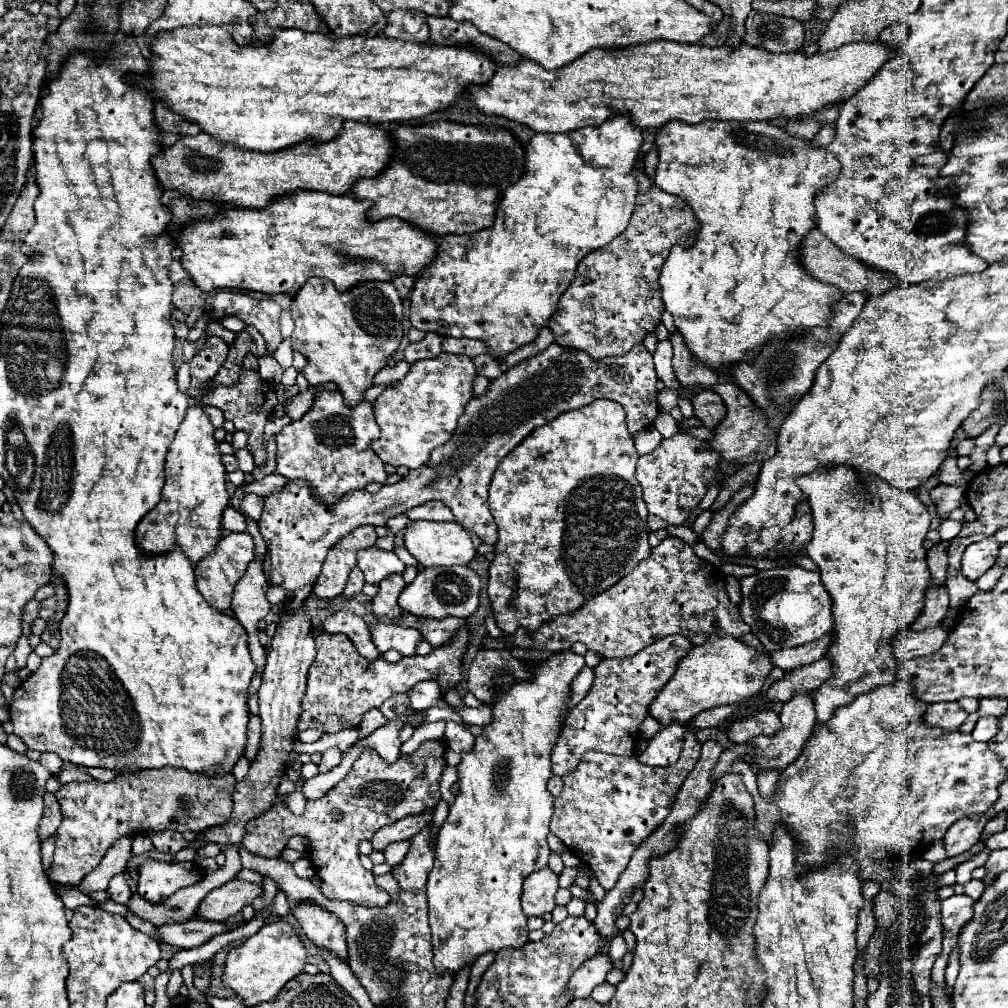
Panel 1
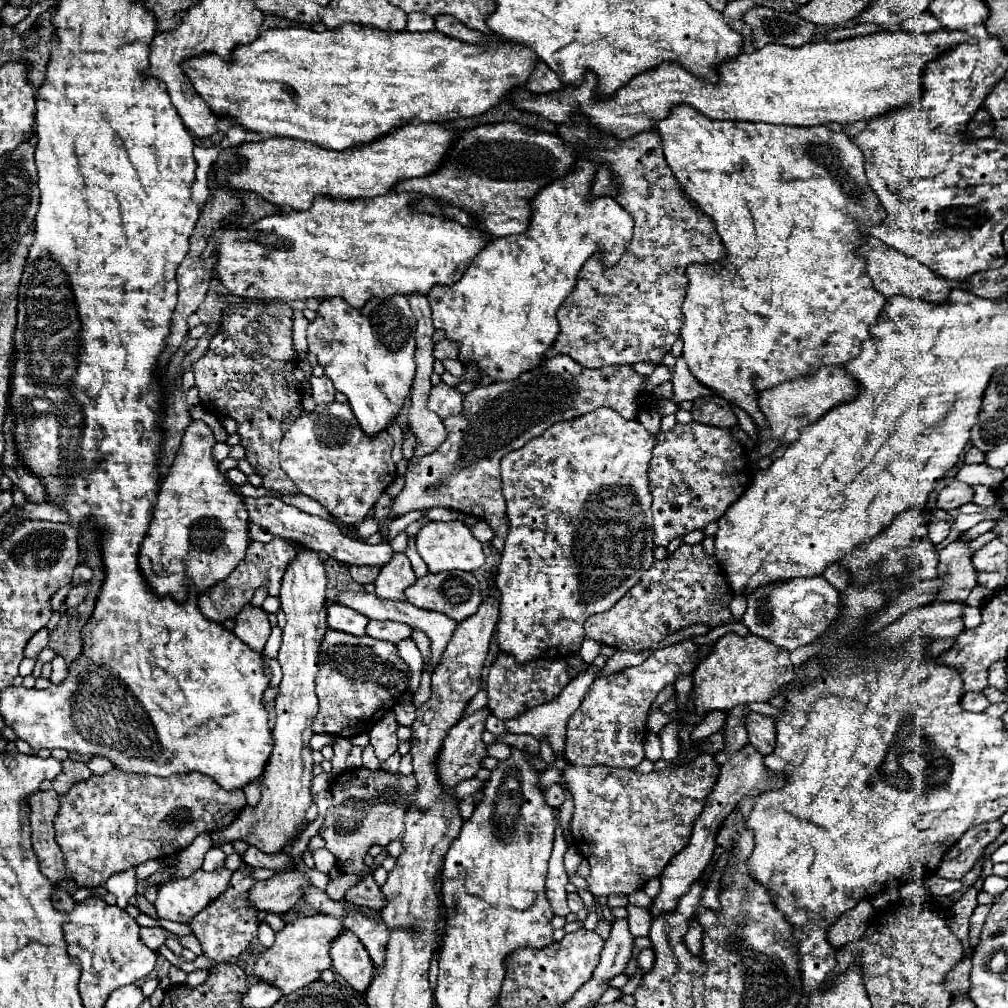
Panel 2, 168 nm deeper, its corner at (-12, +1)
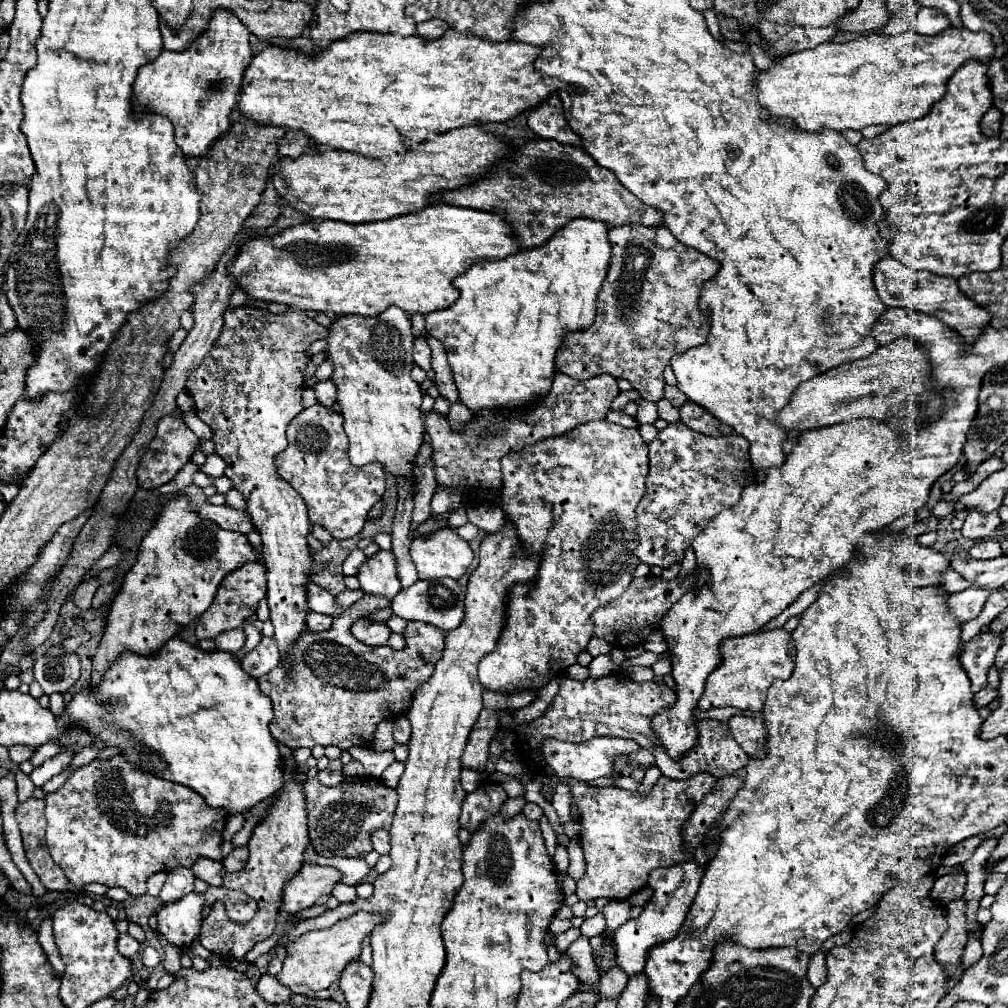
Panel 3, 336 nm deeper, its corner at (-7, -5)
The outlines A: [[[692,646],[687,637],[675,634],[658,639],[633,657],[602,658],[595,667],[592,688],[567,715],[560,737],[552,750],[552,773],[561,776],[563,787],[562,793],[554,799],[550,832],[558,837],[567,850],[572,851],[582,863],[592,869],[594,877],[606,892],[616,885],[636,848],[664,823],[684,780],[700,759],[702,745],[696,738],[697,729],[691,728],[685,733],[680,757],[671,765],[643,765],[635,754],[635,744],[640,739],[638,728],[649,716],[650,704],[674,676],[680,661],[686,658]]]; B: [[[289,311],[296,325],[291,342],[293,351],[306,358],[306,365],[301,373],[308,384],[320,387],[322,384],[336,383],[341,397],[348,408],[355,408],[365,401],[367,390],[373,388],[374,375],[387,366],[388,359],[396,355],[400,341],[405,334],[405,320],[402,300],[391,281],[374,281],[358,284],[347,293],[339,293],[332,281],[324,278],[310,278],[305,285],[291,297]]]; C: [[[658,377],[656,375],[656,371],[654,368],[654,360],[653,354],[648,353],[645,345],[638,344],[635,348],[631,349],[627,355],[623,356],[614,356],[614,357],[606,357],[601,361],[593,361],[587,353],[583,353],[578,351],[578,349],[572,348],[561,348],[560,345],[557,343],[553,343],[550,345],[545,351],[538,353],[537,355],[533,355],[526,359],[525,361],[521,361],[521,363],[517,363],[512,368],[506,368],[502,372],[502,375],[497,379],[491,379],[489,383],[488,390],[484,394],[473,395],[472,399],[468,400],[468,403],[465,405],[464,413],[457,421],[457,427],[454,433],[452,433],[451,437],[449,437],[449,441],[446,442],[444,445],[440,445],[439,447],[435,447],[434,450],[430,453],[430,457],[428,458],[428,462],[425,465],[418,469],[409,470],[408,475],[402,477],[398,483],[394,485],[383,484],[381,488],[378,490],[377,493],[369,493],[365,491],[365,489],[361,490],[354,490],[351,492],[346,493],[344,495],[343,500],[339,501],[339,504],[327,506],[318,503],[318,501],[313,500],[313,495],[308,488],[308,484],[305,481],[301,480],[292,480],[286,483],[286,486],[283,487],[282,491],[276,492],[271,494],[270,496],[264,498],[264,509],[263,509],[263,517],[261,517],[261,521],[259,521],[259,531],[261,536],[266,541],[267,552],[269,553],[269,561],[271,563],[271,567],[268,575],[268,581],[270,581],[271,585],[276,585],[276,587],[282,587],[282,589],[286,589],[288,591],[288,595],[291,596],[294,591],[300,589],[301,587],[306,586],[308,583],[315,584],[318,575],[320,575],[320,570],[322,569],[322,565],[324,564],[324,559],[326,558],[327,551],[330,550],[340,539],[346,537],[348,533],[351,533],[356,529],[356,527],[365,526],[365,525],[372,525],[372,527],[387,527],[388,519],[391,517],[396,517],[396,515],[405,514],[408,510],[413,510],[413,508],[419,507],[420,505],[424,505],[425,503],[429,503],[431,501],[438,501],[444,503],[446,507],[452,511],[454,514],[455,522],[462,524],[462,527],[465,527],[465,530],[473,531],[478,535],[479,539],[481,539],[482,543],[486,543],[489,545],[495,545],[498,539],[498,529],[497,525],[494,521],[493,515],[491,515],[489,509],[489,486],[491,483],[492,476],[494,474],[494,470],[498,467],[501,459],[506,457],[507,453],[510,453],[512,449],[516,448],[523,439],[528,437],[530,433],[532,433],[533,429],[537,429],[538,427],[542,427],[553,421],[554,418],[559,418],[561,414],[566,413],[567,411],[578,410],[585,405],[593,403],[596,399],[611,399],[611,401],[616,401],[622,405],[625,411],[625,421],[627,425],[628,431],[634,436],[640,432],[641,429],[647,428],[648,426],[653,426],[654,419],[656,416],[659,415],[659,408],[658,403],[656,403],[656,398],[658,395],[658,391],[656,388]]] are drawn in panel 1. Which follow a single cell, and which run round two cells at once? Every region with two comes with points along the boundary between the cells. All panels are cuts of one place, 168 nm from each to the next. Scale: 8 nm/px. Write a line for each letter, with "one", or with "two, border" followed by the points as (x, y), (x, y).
A: two, border (635, 755), (624, 756), (599, 750), (588, 750), (581, 756), (574, 769), (561, 776)
B: one
C: one

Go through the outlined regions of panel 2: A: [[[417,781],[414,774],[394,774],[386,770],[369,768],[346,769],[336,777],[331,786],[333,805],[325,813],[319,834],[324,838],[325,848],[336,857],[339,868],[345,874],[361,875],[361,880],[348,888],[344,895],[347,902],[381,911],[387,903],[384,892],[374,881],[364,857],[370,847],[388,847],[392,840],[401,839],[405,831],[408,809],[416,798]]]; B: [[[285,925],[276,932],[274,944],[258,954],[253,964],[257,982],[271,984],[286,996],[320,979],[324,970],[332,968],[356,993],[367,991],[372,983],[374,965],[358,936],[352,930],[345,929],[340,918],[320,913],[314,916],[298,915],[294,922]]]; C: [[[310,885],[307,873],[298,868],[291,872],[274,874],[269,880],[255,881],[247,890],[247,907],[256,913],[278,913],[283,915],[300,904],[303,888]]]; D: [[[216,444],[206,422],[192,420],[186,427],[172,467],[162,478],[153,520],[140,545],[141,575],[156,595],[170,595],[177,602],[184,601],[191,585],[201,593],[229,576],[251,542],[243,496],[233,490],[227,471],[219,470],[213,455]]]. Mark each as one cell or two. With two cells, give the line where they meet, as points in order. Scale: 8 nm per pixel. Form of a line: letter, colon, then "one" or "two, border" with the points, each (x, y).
A: one
B: two, border (344, 928), (328, 944), (331, 967)
C: one
D: one

